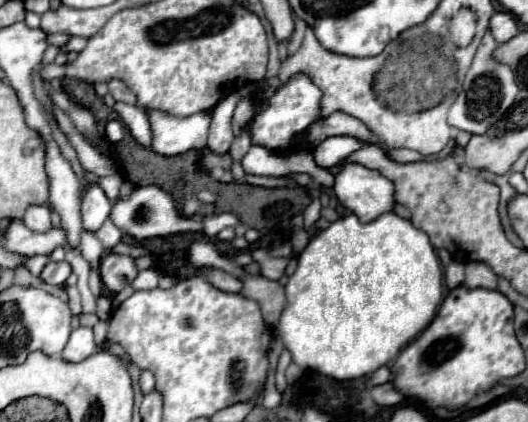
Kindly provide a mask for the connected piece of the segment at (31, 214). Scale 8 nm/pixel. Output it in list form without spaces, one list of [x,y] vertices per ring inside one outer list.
[[[31,204],[31,206],[25,210],[23,222],[25,222],[25,226],[31,228],[31,230],[45,232],[45,230],[51,228],[51,208],[49,208],[47,204],[43,204],[43,206]]]

